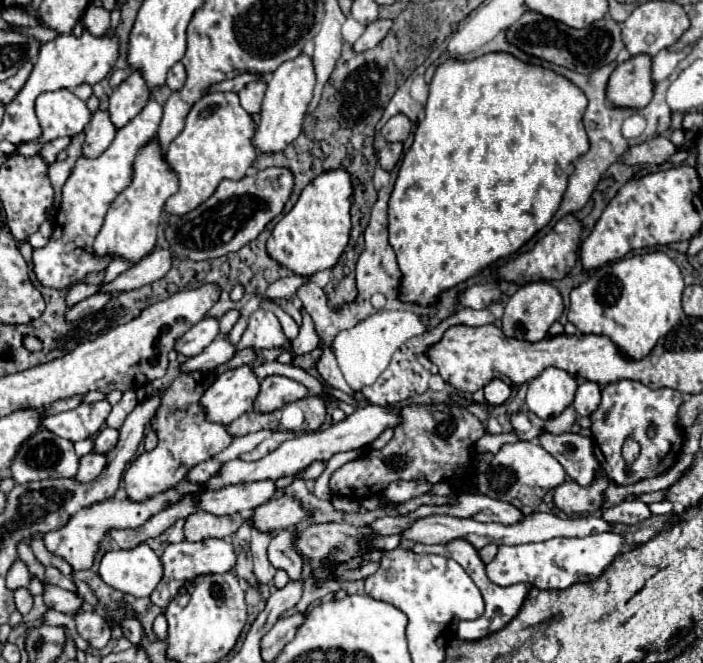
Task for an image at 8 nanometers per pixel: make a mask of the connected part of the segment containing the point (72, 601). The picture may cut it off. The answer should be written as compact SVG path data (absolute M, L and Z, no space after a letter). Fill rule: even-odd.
M45 584L43 588L43 600L45 600L45 606L47 608L53 608L57 612L63 612L63 614L75 614L83 600L75 594L75 592L67 592L63 588L57 588L57 586L49 586Z

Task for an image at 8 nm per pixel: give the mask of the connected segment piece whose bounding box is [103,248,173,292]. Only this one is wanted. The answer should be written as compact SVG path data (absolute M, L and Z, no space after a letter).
M159 248L159 250L151 252L147 258L143 258L139 264L125 270L121 276L117 276L111 284L107 284L103 288L103 292L133 290L133 288L151 284L155 280L161 280L161 276L165 276L169 272L171 262L173 262L173 252L169 252L169 248Z

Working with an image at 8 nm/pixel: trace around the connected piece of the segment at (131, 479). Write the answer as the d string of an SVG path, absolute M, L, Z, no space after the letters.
M181 372L175 382L167 388L167 392L161 398L161 406L151 420L151 428L157 432L159 444L149 454L141 454L125 472L123 482L127 490L129 500L147 500L155 494L161 494L169 488L173 488L177 482L185 480L189 470L195 468L199 462L205 462L213 458L215 454L223 452L231 442L233 436L227 432L223 424L209 422L205 416L205 408L201 408L201 392L209 384L213 384L215 374L207 374L203 378L195 378L193 372Z

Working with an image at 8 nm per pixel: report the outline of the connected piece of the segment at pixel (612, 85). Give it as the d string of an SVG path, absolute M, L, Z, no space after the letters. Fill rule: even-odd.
M639 54L619 64L609 76L607 100L615 108L633 108L641 110L649 104L653 96L651 82L651 58Z

